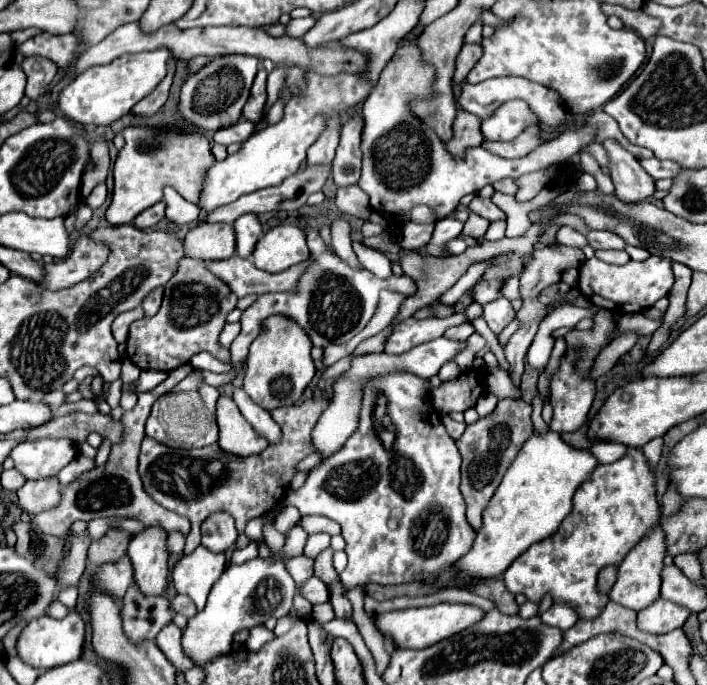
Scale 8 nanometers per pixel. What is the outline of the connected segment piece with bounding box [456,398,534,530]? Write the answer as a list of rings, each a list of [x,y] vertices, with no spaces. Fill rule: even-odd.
[[[504,398],[504,400],[498,400],[498,406],[494,408],[494,412],[480,418],[478,422],[466,426],[466,432],[462,434],[462,438],[456,440],[456,446],[462,454],[460,492],[466,500],[466,518],[474,530],[480,528],[482,510],[494,496],[494,490],[500,484],[504,472],[516,458],[522,444],[530,438],[532,430],[534,430],[534,426],[530,420],[530,404],[526,404],[524,400],[514,402],[512,398]]]

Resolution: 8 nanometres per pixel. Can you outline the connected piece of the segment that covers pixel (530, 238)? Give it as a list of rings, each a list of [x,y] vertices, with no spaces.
[[[532,224],[530,230],[528,230],[524,236],[518,236],[518,238],[502,238],[502,240],[496,240],[496,242],[480,242],[478,246],[472,246],[472,248],[468,248],[466,252],[462,252],[462,254],[458,254],[458,256],[448,256],[448,258],[434,258],[434,256],[430,256],[430,258],[420,258],[420,256],[418,256],[416,252],[412,252],[412,250],[400,250],[400,252],[402,252],[402,256],[400,256],[400,266],[402,266],[404,274],[412,276],[412,280],[414,280],[416,286],[418,286],[418,292],[416,292],[414,296],[410,296],[410,298],[404,300],[404,306],[400,306],[400,314],[396,316],[396,320],[392,320],[392,322],[388,324],[388,328],[384,328],[382,334],[362,340],[362,342],[358,344],[358,348],[356,348],[354,354],[358,354],[358,352],[360,352],[360,354],[364,354],[364,352],[382,352],[382,350],[384,350],[384,338],[388,338],[388,330],[392,330],[392,326],[396,326],[396,322],[400,322],[400,318],[408,318],[408,314],[414,314],[416,310],[428,306],[434,298],[438,298],[438,296],[444,294],[448,288],[452,288],[452,286],[458,282],[458,278],[460,278],[462,274],[466,274],[466,270],[468,270],[470,264],[480,262],[480,260],[490,260],[490,258],[494,258],[494,256],[498,256],[498,254],[504,254],[504,252],[530,254],[542,232],[544,232],[544,226]]]

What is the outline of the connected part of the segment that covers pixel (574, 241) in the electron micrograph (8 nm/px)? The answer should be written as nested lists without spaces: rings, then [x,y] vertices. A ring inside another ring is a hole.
[[[567,226],[561,227],[560,230],[558,230],[556,241],[561,244],[566,244],[567,246],[576,246],[581,249],[586,246],[586,236]]]

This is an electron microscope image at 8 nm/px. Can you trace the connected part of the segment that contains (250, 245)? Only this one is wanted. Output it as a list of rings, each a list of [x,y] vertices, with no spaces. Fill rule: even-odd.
[[[244,214],[244,216],[236,218],[236,222],[232,226],[236,232],[236,254],[242,258],[248,258],[254,250],[254,244],[262,236],[262,226],[258,222],[258,216]]]

